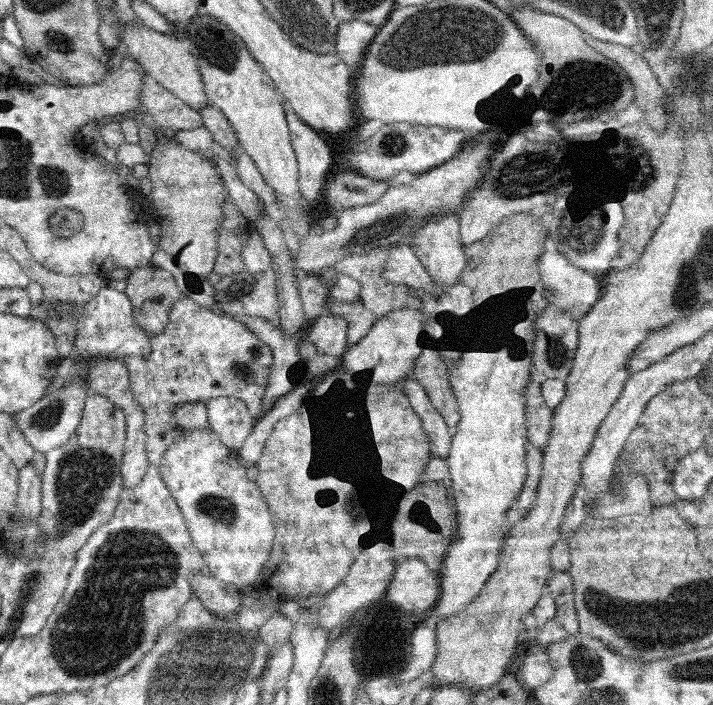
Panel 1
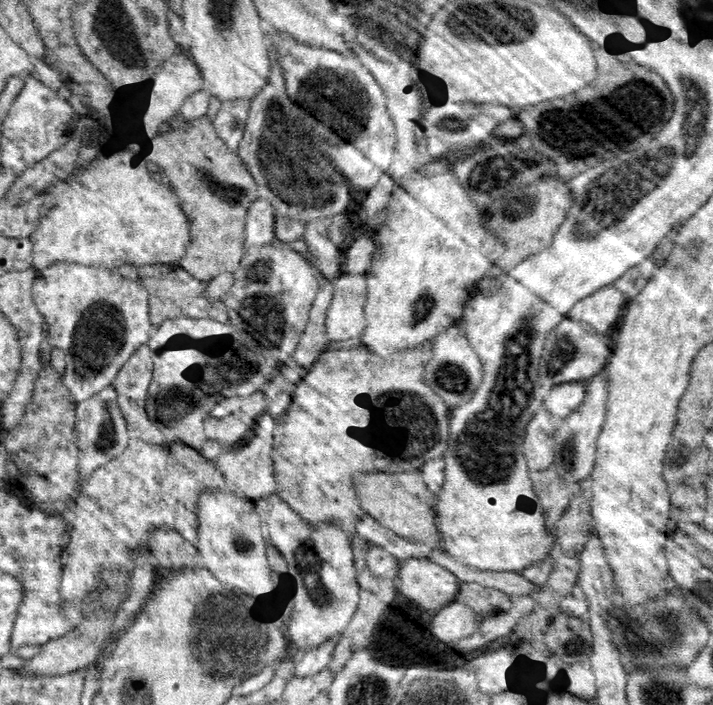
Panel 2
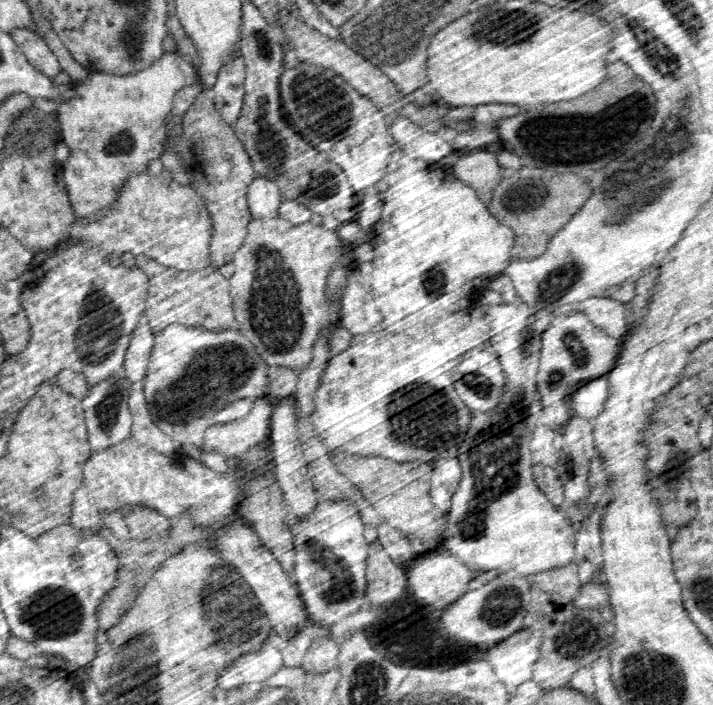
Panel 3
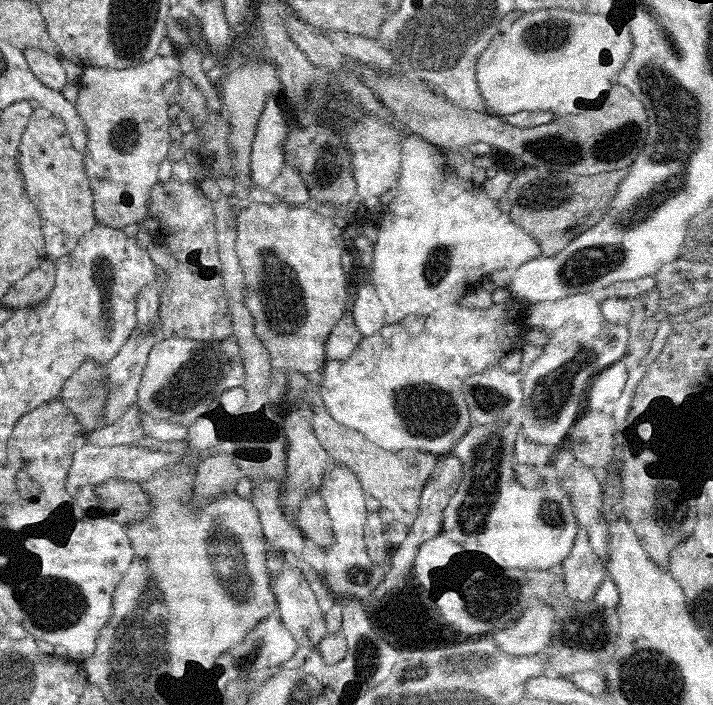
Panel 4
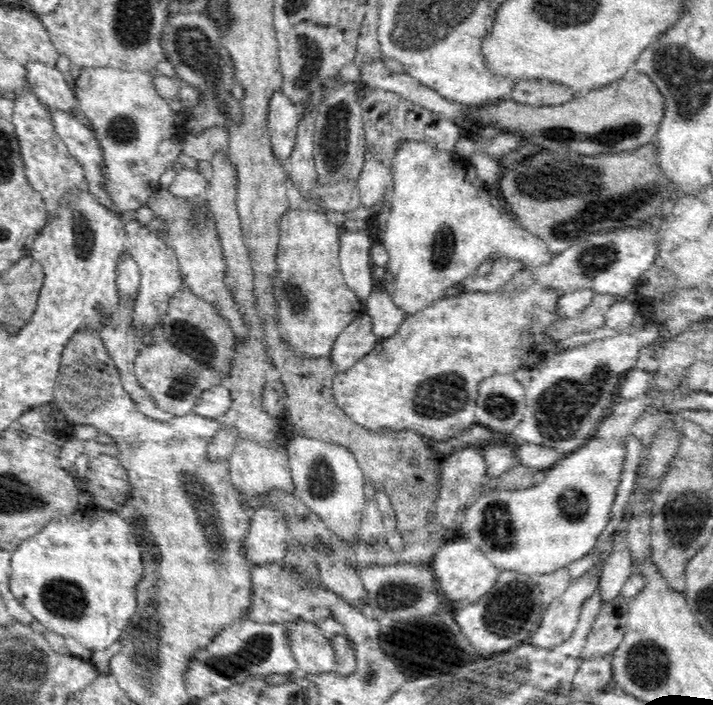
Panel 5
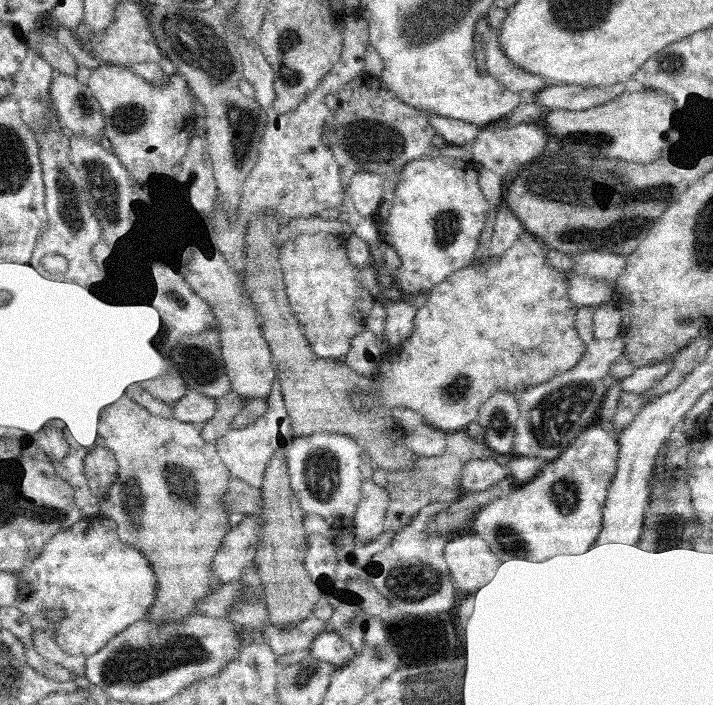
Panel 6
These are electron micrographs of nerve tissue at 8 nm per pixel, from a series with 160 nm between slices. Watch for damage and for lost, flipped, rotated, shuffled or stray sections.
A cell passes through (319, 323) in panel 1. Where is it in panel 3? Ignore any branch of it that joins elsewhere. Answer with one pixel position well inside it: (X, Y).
(359, 314)

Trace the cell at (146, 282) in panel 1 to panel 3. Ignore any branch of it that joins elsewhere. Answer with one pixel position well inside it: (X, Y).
(202, 299)

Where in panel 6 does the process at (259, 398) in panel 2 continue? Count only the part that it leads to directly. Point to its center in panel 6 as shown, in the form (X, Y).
(169, 502)

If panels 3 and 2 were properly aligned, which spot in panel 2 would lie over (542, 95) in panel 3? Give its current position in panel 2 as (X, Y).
(553, 93)

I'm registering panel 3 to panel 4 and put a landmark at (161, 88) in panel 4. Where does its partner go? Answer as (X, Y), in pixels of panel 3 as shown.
(167, 91)

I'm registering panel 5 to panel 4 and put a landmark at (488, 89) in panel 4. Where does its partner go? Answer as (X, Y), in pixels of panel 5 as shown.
(469, 67)

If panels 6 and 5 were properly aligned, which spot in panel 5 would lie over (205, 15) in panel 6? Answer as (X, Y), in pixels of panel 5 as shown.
(205, 25)

